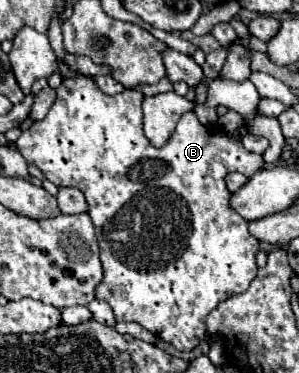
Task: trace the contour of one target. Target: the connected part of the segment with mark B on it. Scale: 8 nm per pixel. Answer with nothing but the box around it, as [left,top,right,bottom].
[16,76,264,352]

